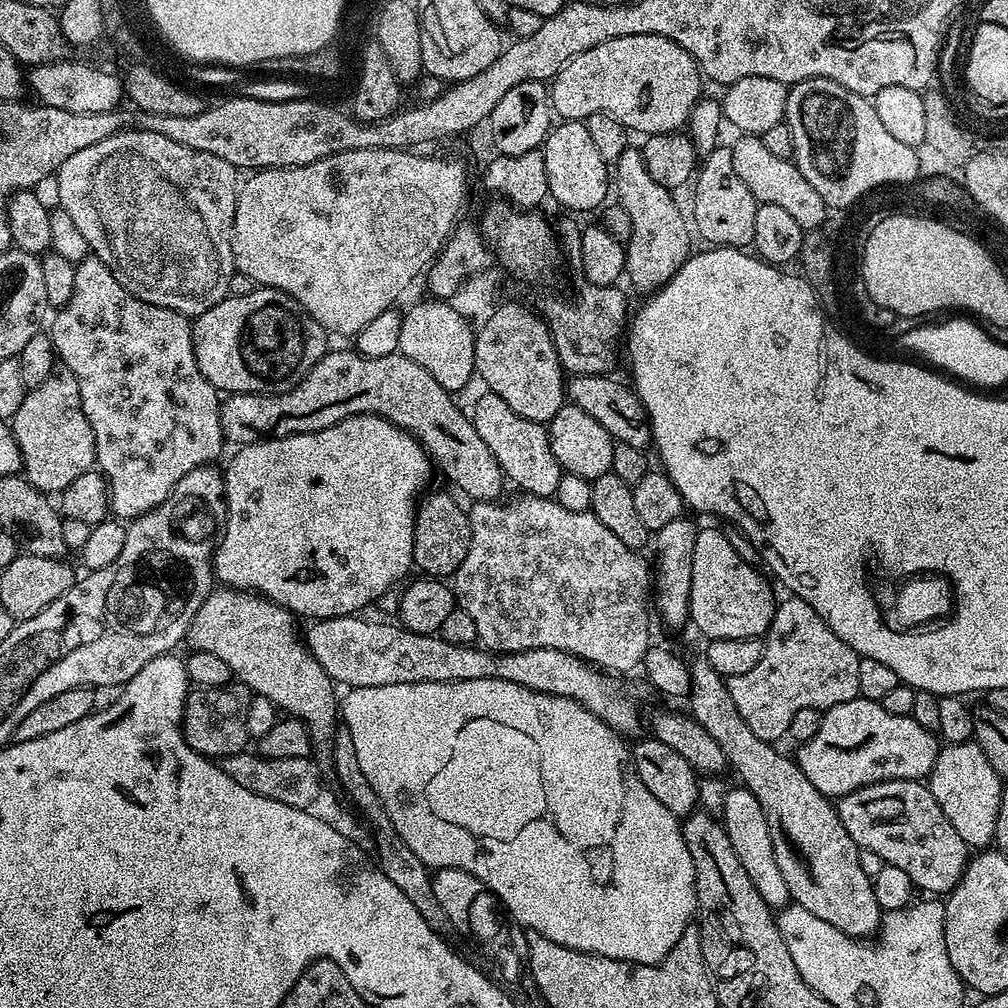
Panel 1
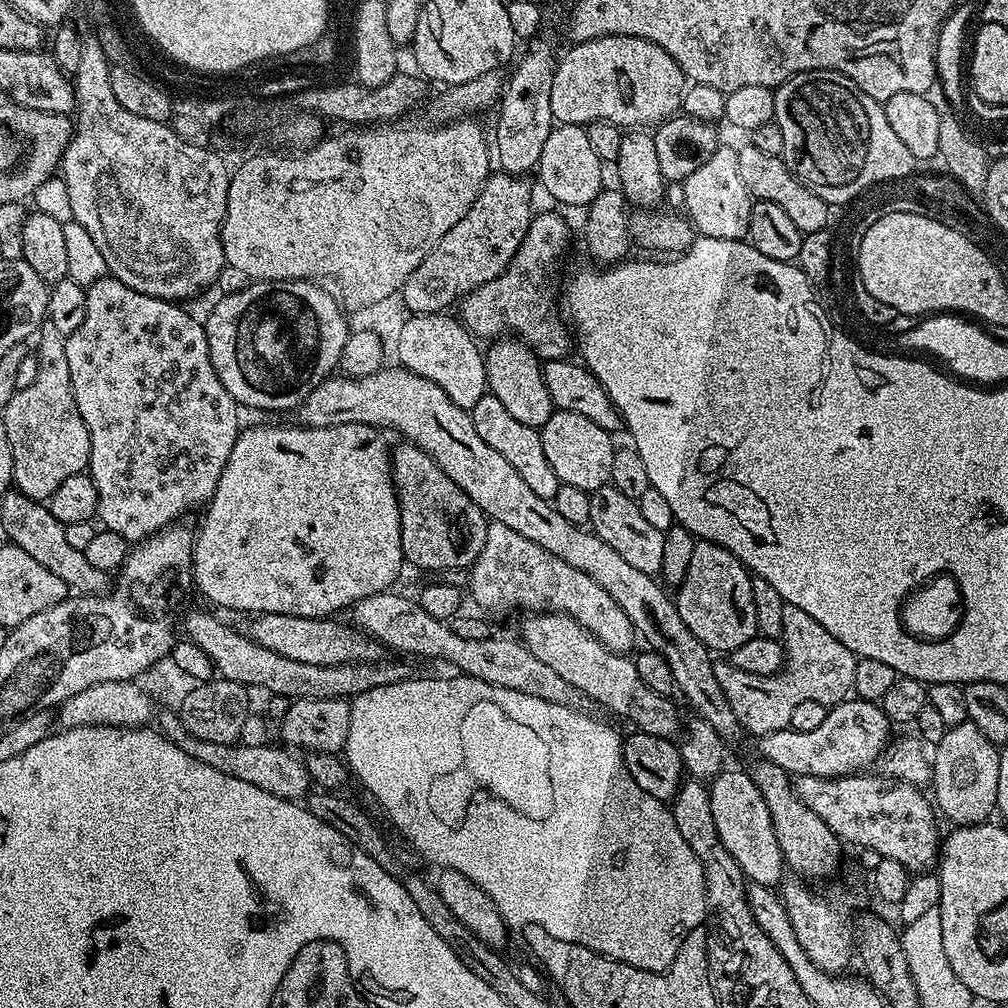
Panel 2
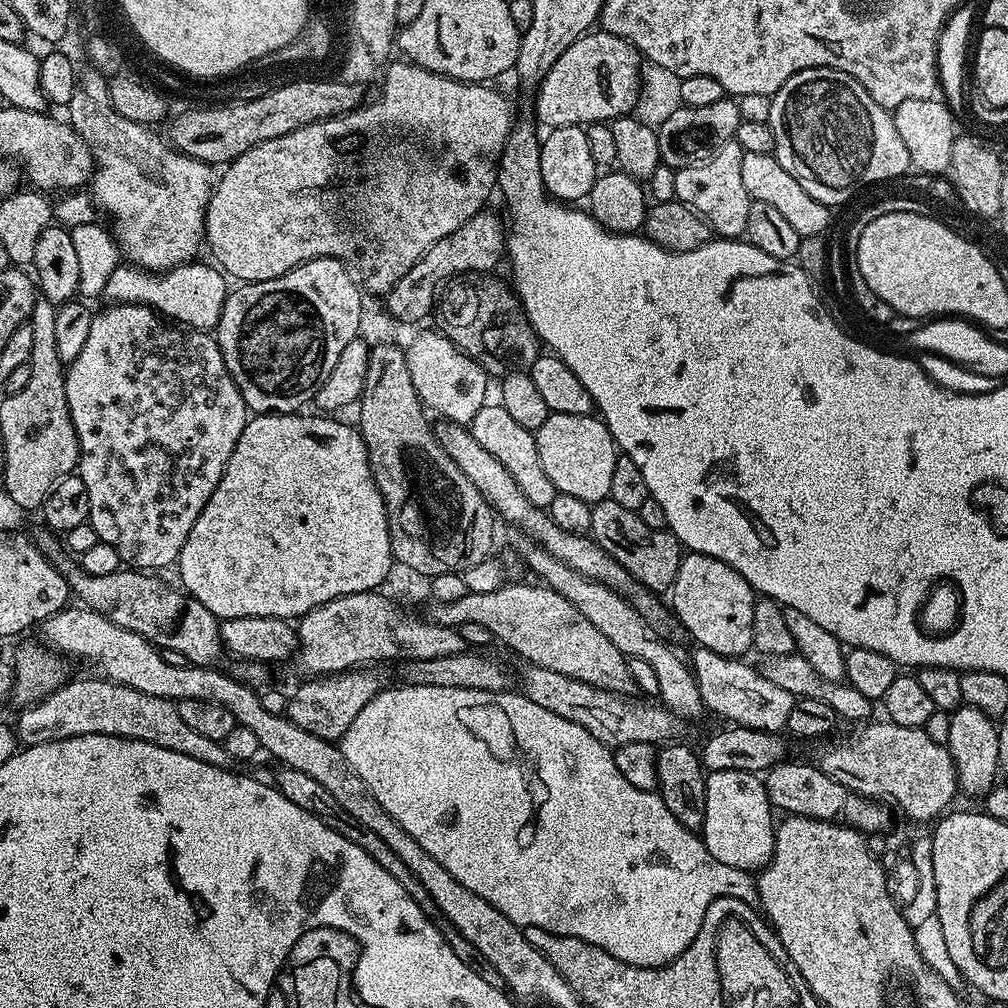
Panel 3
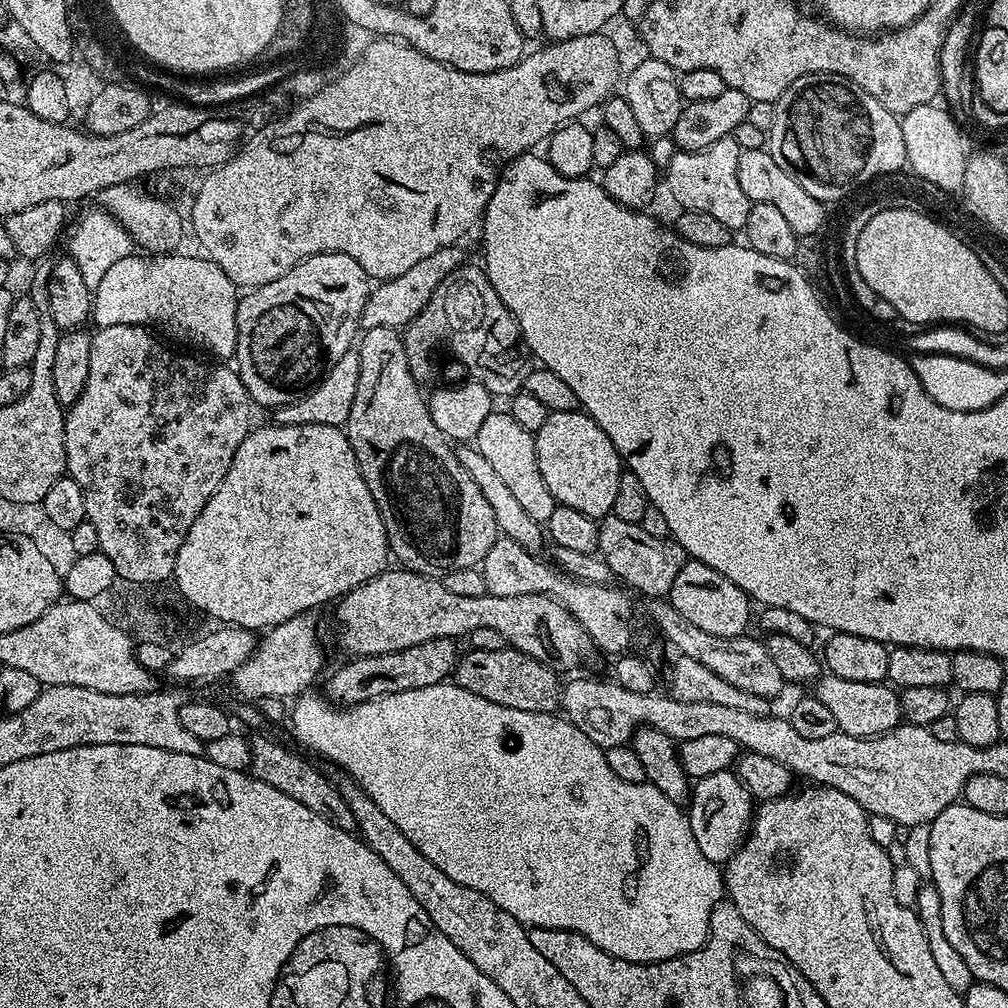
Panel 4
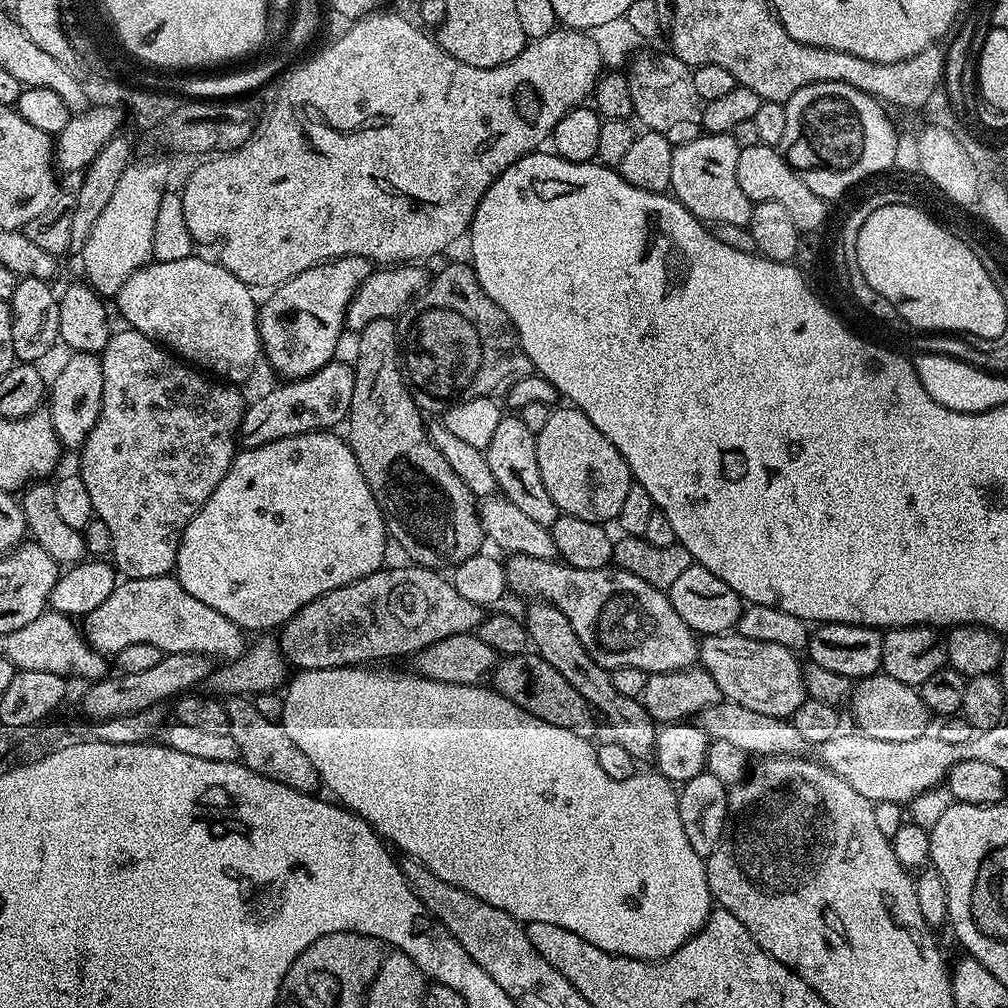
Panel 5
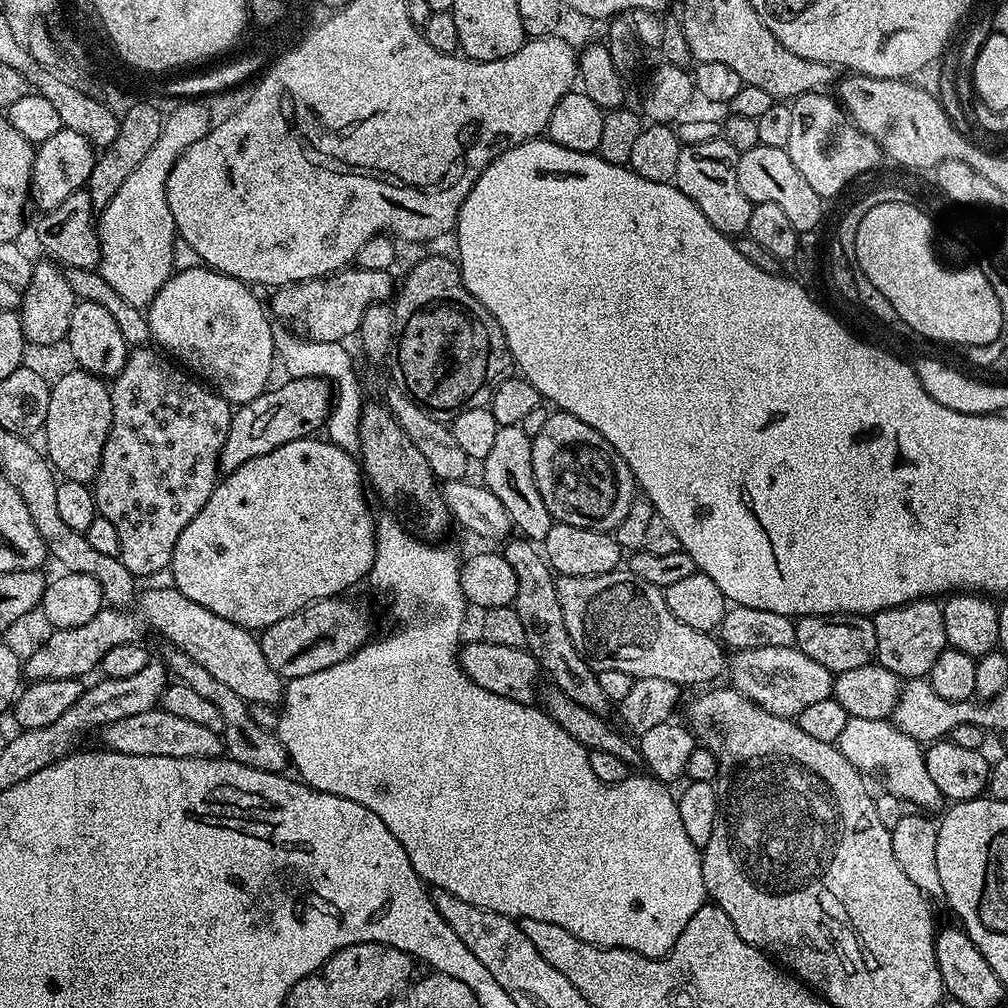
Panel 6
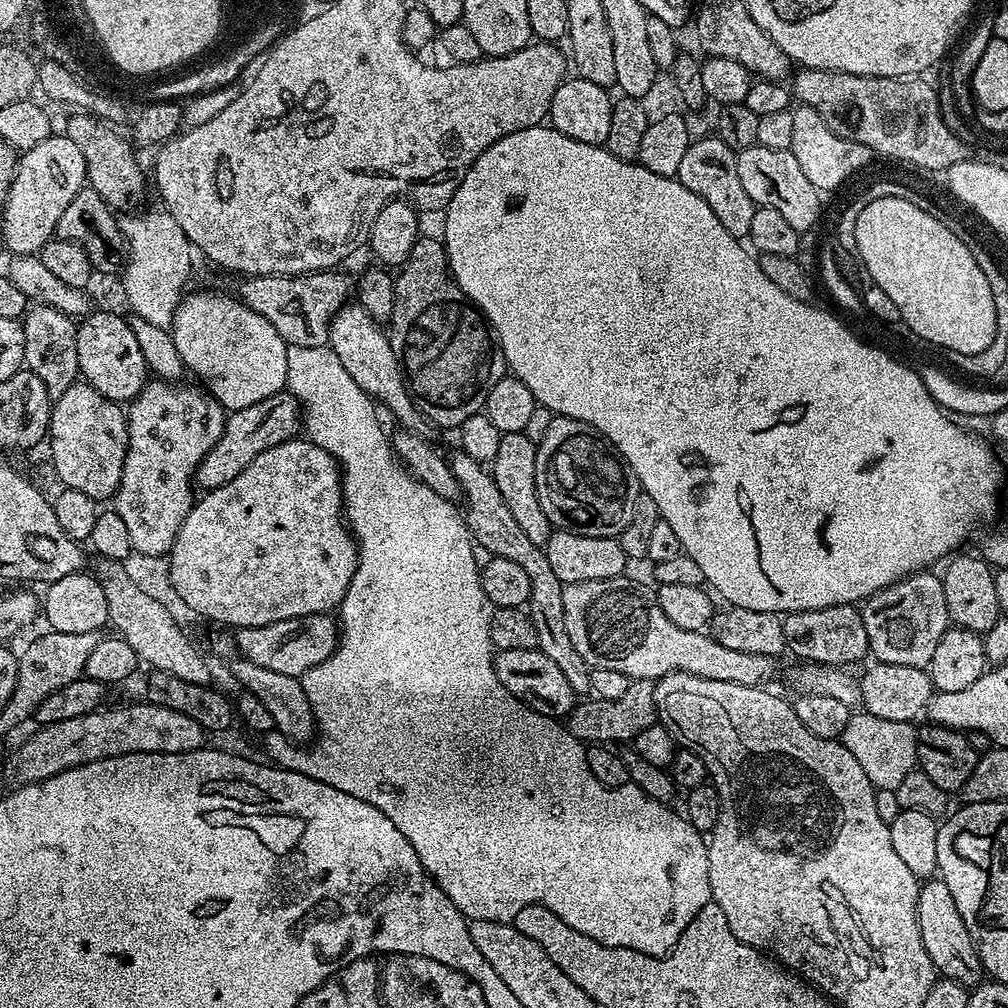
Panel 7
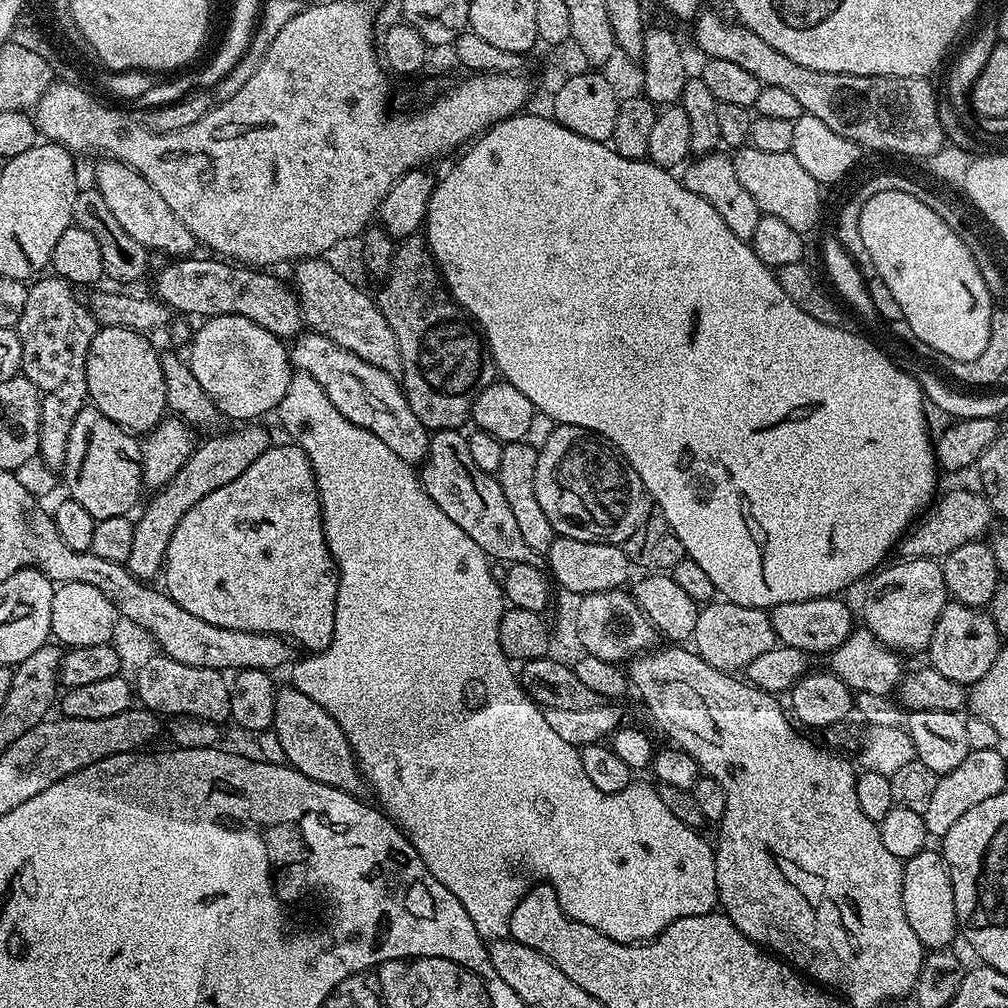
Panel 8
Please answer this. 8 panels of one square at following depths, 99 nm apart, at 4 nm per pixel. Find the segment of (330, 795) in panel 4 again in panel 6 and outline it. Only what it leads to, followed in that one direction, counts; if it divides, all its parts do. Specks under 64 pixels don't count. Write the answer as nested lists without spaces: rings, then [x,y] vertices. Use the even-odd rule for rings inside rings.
[[[169,647],[167,651],[168,653],[162,657],[167,671],[171,675],[173,672],[176,675],[173,677],[179,683],[190,686],[199,696],[205,697],[209,702],[214,702],[214,706],[222,710],[222,722],[224,723],[222,739],[227,759],[237,760],[242,766],[250,766],[254,770],[283,773],[290,764],[286,746],[282,746],[280,737],[275,731],[258,726],[258,722],[252,717],[252,709],[248,701],[238,698],[238,694],[234,694],[230,686],[218,682],[218,678],[214,678],[214,674],[210,674],[206,666],[198,666],[198,662],[194,662],[194,658],[190,658],[190,654],[186,654],[182,649]]]

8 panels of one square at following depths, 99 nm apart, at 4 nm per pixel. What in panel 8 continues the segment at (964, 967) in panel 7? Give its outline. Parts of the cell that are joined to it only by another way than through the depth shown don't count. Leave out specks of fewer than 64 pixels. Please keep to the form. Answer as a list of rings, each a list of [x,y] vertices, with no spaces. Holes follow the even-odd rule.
[[[923,850],[903,861],[902,906],[906,910],[906,922],[914,929],[914,934],[924,943],[925,949],[944,950],[955,936],[958,936],[956,907],[954,906],[954,886],[948,867],[939,851]]]

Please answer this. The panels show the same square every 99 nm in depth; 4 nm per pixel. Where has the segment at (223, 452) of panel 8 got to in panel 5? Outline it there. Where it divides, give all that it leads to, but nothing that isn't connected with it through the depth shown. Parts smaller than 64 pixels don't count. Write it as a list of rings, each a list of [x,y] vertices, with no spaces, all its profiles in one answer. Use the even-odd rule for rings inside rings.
[[[334,358],[301,380],[280,383],[284,384],[270,389],[265,396],[245,407],[238,437],[244,448],[266,446],[287,436],[332,430],[337,427],[335,424],[343,425],[347,421],[350,398],[354,398],[354,368],[351,363],[343,364],[340,358]]]

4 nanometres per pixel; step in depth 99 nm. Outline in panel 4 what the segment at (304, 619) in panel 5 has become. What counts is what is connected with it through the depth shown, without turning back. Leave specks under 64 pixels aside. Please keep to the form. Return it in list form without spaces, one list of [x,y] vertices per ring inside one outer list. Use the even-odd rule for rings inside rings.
[[[385,570],[380,572],[373,580],[367,580],[362,586],[358,586],[353,592],[347,592],[339,600],[335,601],[336,608],[336,644],[344,652],[349,652],[349,657],[377,656],[387,652],[401,652],[410,646],[418,646],[422,642],[430,642],[434,638],[466,638],[474,630],[482,630],[487,626],[490,630],[498,630],[502,634],[505,645],[516,648],[522,654],[530,654],[538,662],[547,664],[553,669],[576,668],[584,664],[594,653],[594,645],[590,634],[558,602],[553,596],[546,594],[514,594],[514,598],[498,598],[487,594],[478,598],[465,598],[463,594],[450,594],[446,590],[443,579],[422,576],[418,572],[399,570],[392,572]]]

